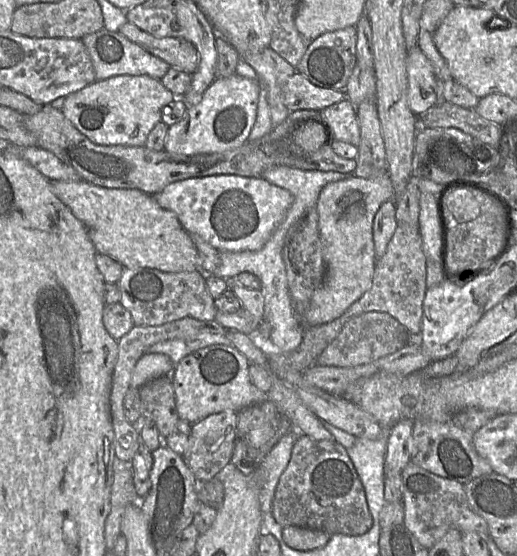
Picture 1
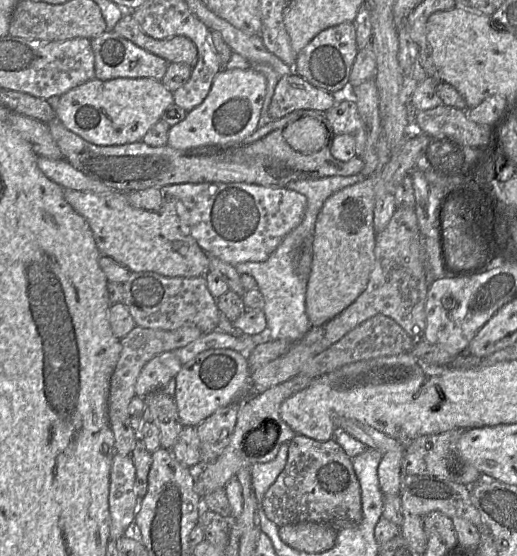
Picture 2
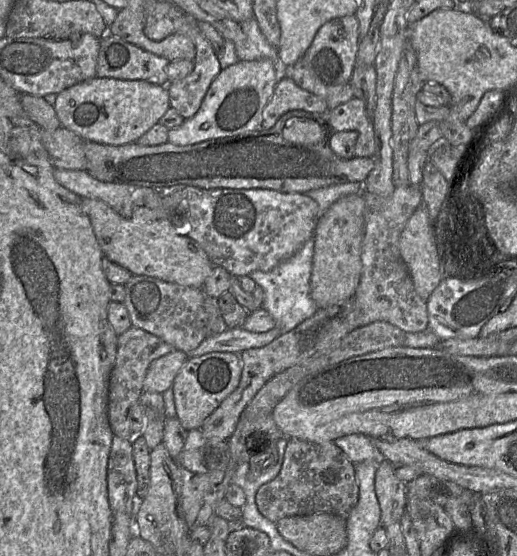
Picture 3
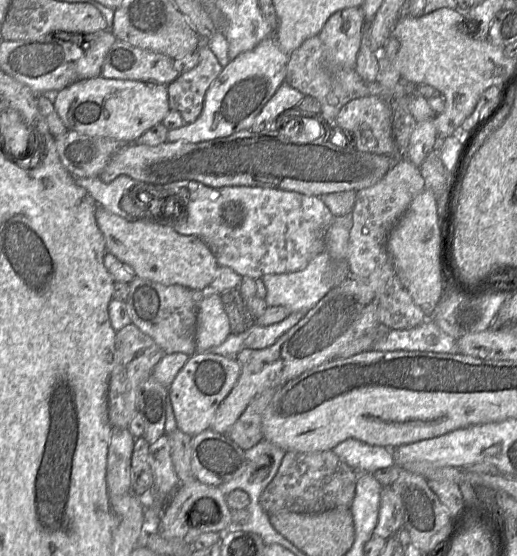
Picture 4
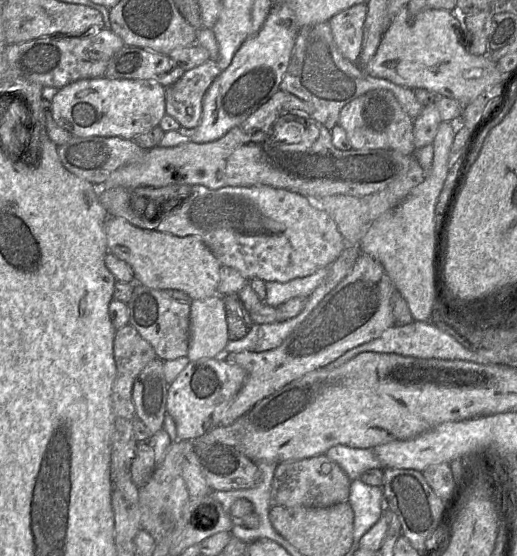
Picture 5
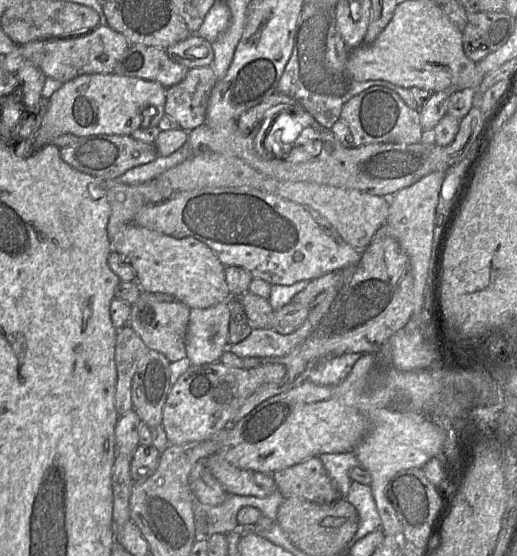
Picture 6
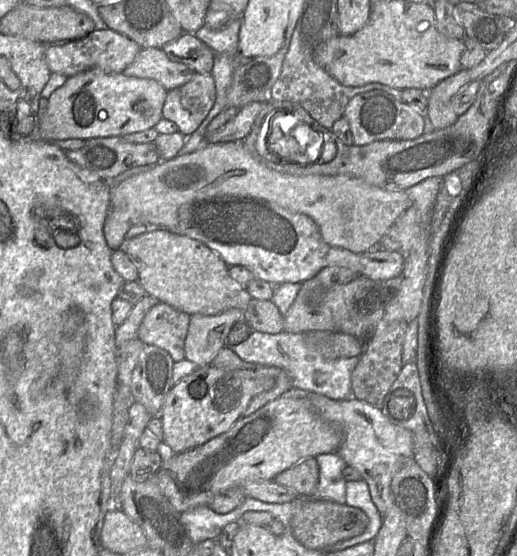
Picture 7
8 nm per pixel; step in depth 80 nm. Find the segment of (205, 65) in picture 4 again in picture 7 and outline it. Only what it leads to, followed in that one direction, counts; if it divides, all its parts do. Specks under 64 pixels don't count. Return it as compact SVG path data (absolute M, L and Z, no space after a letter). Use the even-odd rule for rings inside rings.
M194 73L186 84L167 92L162 117L174 122L185 136L194 133L208 116L216 99L211 73Z

